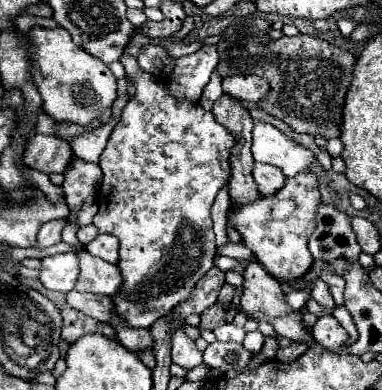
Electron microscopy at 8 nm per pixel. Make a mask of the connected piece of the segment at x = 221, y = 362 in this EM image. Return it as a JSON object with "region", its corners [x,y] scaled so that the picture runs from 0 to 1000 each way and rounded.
{"region":[[[558,877],[531,903],[537,933],[547,933],[550,944],[584,949],[584,954],[594,954],[605,944],[639,946],[660,913],[660,905],[615,877]]]}

